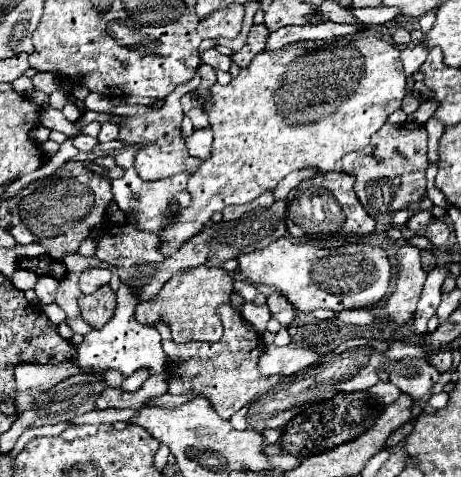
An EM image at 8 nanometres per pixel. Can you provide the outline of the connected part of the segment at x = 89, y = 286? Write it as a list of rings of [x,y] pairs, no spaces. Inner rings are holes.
[[[85,269],[79,277],[79,289],[81,289],[81,293],[89,295],[89,293],[97,291],[101,285],[109,283],[109,279],[111,279],[109,269]]]

